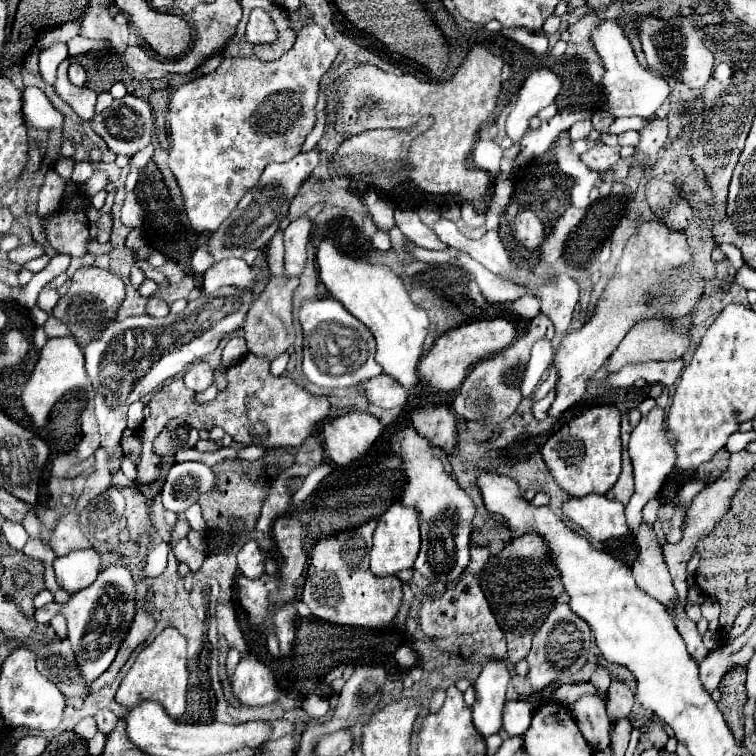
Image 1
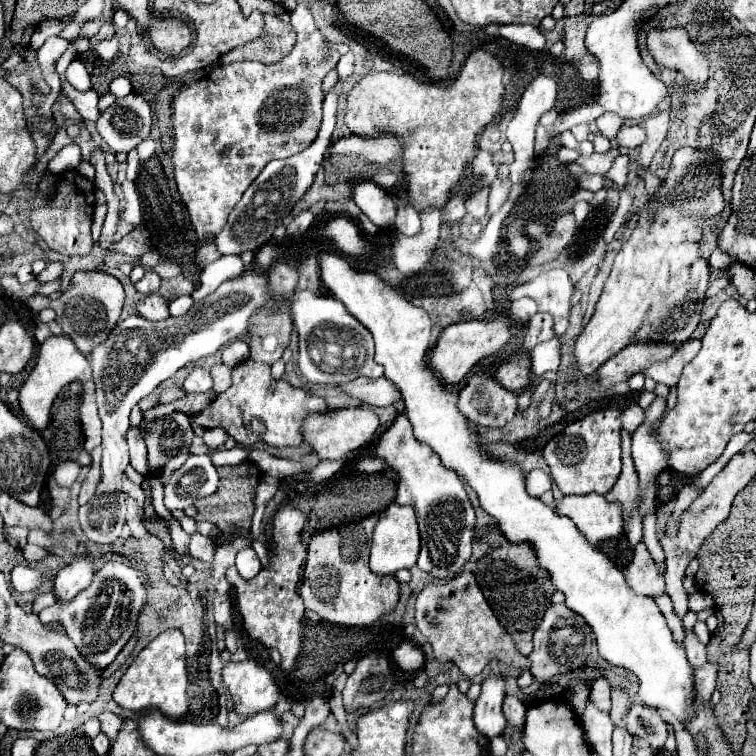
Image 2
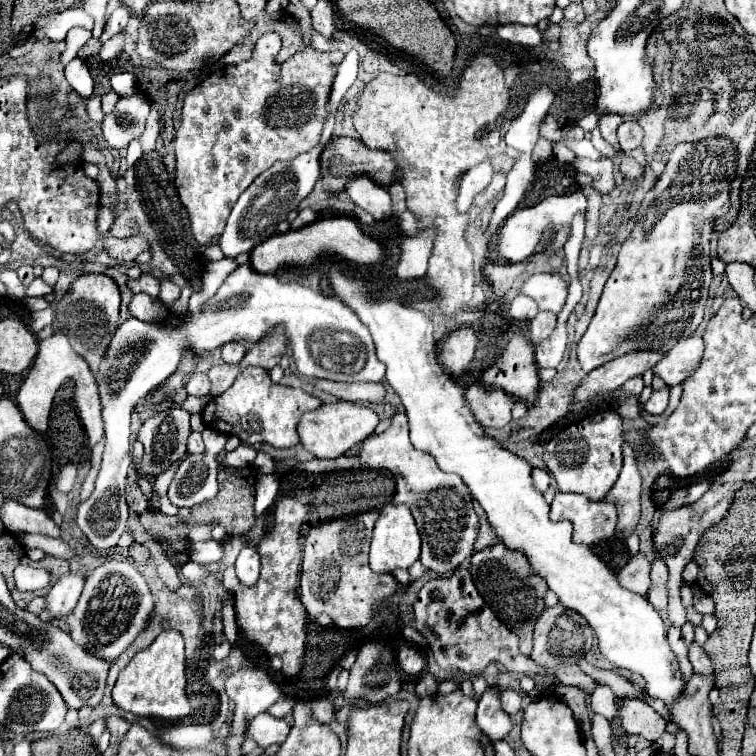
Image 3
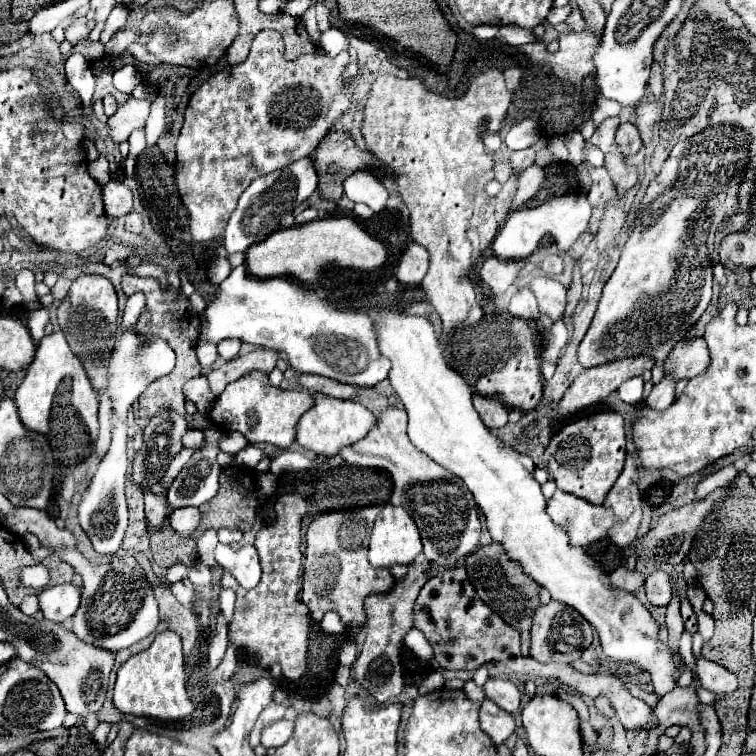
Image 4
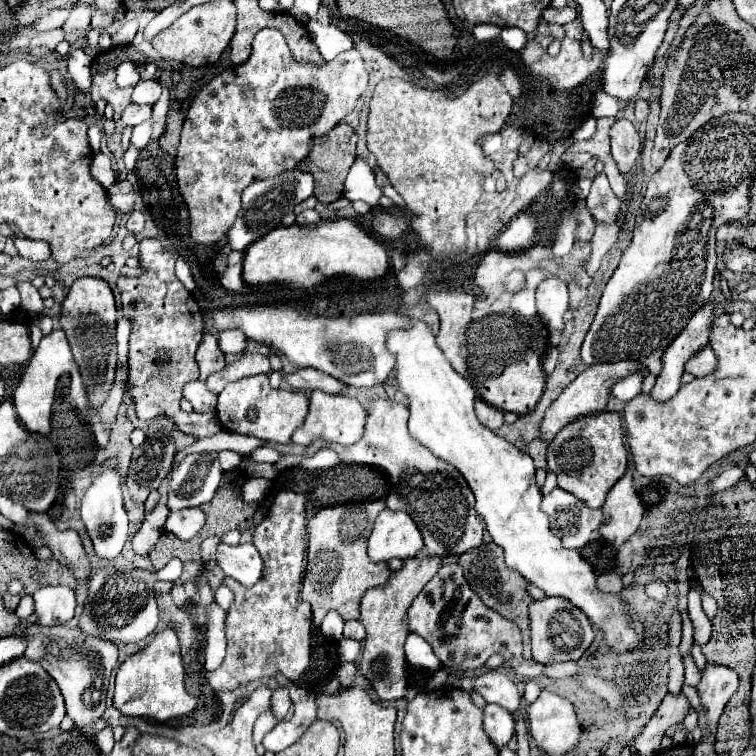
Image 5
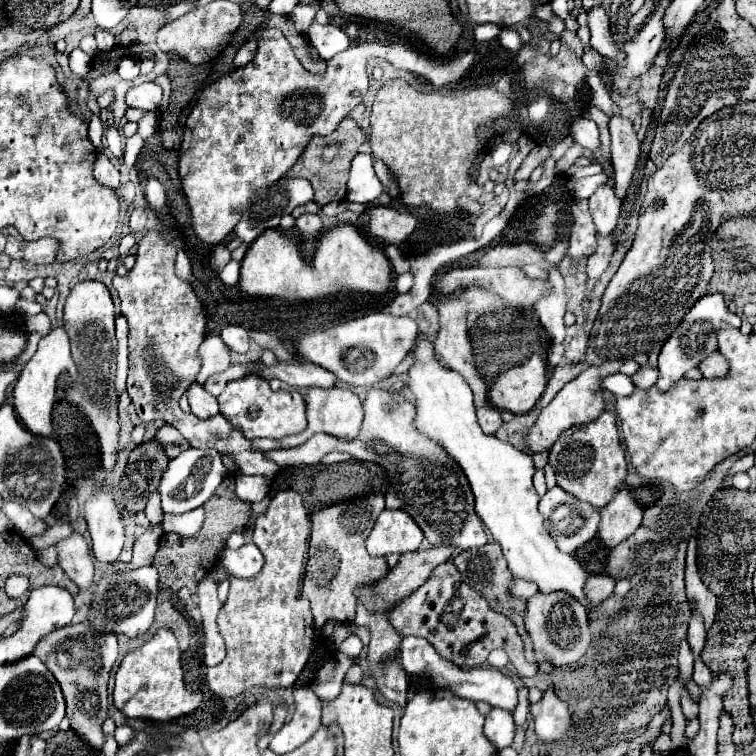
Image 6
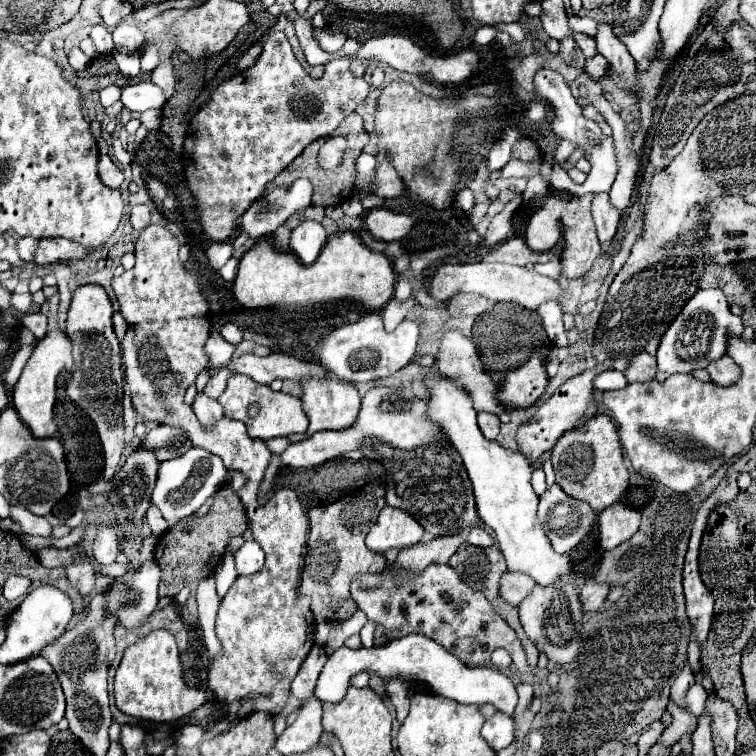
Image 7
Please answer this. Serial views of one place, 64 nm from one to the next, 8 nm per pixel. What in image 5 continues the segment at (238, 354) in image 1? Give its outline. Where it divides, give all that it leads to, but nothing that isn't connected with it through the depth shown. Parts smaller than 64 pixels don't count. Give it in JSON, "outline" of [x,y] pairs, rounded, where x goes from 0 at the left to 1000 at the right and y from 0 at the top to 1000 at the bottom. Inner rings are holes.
{"outline":[[[296,439],[296,444],[288,447],[288,458],[299,471],[315,468],[325,460],[328,450],[323,450],[323,444],[317,444],[317,439]]]}

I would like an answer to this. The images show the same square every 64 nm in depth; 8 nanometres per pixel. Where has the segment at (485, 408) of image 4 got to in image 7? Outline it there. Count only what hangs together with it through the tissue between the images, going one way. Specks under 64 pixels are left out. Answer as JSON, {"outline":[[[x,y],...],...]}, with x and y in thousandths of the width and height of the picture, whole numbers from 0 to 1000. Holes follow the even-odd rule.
{"outline":[[[632,545],[632,563],[646,582],[656,582],[661,569],[661,553],[648,545]]]}

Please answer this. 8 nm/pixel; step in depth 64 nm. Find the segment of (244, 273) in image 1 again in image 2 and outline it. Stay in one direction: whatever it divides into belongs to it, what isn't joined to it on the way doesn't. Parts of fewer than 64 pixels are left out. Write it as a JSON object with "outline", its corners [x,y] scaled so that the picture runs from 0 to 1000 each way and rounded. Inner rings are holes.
{"outline":[[[294,339],[286,347],[275,349],[267,362],[265,362],[265,381],[257,384],[253,390],[257,397],[267,397],[275,389],[280,389],[294,373],[304,370],[304,368],[317,368],[317,362],[325,357],[323,347],[317,339]]]}

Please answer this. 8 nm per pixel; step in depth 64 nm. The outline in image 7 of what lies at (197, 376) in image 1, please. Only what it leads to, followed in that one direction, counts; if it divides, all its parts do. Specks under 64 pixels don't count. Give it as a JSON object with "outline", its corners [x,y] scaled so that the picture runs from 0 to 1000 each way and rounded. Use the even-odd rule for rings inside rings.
{"outline":[[[262,519],[257,532],[254,532],[254,542],[262,550],[265,561],[270,561],[270,566],[278,566],[286,556],[291,556],[296,550],[296,542],[291,540],[291,534],[280,526],[275,526],[270,519]]]}

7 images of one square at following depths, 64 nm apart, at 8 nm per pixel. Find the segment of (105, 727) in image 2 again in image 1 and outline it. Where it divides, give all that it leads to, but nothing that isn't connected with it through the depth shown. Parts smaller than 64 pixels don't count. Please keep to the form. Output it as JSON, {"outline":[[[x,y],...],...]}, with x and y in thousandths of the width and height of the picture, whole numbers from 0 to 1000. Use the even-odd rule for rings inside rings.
{"outline":[[[130,939],[124,944],[124,952],[130,955],[130,966],[138,968],[138,971],[143,971],[143,968],[151,966],[151,960],[156,955],[156,947],[148,939]]]}

